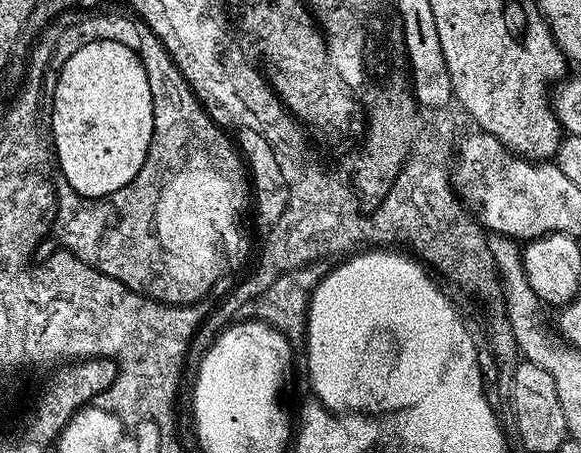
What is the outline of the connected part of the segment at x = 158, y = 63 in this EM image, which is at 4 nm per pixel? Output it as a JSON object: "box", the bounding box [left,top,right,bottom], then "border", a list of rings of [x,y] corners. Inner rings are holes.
{"box":[52,33,252,305],"border":[[[144,33],[135,48],[138,58],[146,55],[146,59],[150,59],[148,89],[152,89],[152,117],[154,118],[154,124],[152,125],[152,141],[150,142],[148,153],[144,157],[144,165],[140,165],[140,173],[136,173],[133,183],[126,183],[125,187],[111,190],[110,194],[95,198],[93,201],[78,195],[76,189],[72,189],[72,185],[68,185],[65,181],[59,182],[57,184],[57,210],[52,219],[54,220],[54,230],[52,231],[57,238],[57,242],[65,250],[71,251],[76,257],[80,257],[80,261],[100,269],[100,273],[112,277],[115,283],[123,283],[128,289],[132,289],[141,295],[147,295],[149,299],[155,299],[157,303],[193,305],[205,300],[207,298],[205,295],[233,267],[238,267],[245,261],[246,250],[250,247],[250,239],[246,236],[246,211],[248,215],[252,207],[252,188],[248,178],[248,168],[237,146],[232,142],[231,136],[206,114],[197,96],[194,95],[194,91],[190,88],[188,81],[185,80],[183,73],[181,73],[180,69],[174,71],[177,65],[170,67],[173,57],[166,59],[167,55],[162,55],[162,51],[158,51],[158,47],[150,47],[150,51],[146,51],[146,43],[150,43],[150,33]]]}

